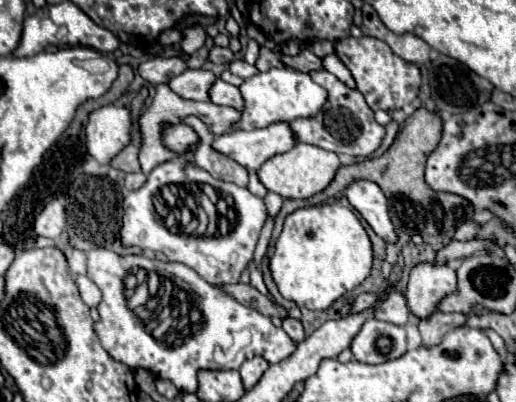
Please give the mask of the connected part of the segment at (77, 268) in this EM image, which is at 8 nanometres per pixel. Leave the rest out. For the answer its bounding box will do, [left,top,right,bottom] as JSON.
[68,249,86,275]

